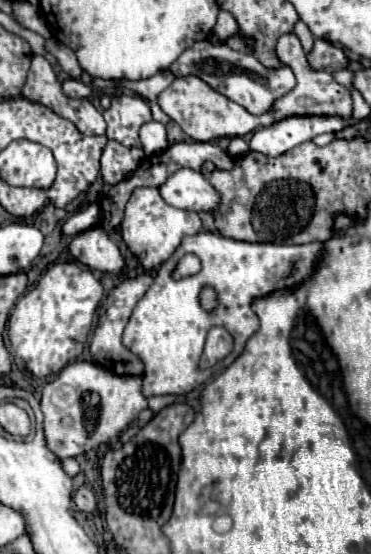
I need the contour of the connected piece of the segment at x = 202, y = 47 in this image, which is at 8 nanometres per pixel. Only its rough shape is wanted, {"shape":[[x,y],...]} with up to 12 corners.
{"shape":[[195,42],[171,66],[195,74],[251,114],[295,88],[271,70],[227,44]]}

